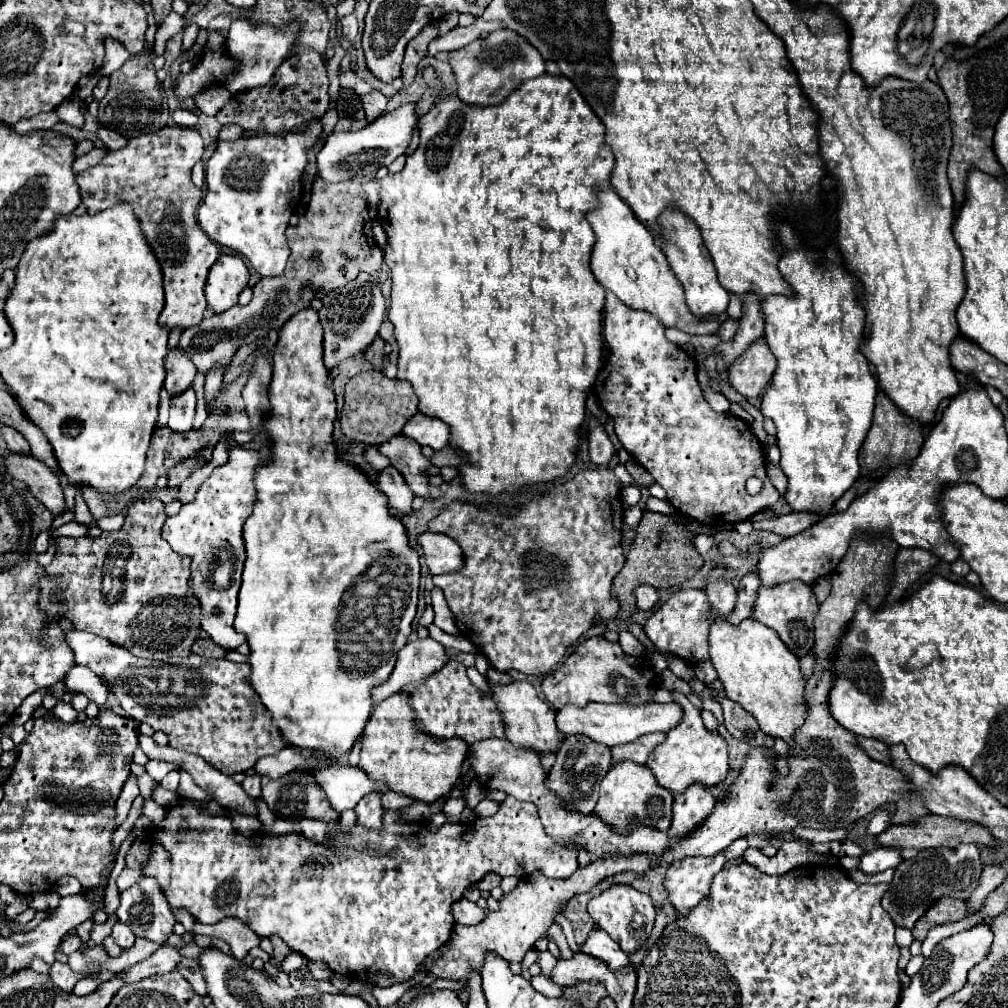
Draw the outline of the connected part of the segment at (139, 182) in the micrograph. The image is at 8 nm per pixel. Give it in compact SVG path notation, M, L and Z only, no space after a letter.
M162 128L154 134L144 134L138 138L130 138L128 146L116 152L108 152L106 158L96 164L90 170L84 170L78 174L78 186L82 194L82 204L88 208L88 214L106 210L118 202L128 202L136 216L142 222L142 230L156 252L156 258L162 266L164 274L164 292L166 292L166 304L160 314L160 324L166 328L188 328L196 326L202 322L202 314L206 310L206 298L204 298L204 284L206 284L206 274L210 266L218 260L220 252L218 246L200 230L200 224L196 222L196 210L202 202L202 190L196 188L190 180L192 166L202 160L204 154L204 142L198 130L194 128Z

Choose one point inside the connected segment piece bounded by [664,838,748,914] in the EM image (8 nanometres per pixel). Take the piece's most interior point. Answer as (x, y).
(687, 880)

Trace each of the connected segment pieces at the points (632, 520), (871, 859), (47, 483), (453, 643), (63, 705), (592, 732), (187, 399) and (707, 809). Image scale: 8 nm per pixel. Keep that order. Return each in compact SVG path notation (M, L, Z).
M639 505L632 506L624 511L624 523L632 528L636 528L643 516L643 511Z
M876 848L872 852L866 852L860 858L860 870L864 874L876 874L876 872L884 872L886 868L896 868L902 862L900 850L896 848Z
M10 454L6 468L14 478L26 482L36 500L40 500L54 516L66 512L66 498L60 480L52 470L48 470L48 466L44 466L44 462L32 458L30 454Z
M428 626L428 632L430 632L430 636L436 640L436 642L440 642L446 650L458 650L458 652L476 652L476 646L468 640L468 638L464 638L464 636L452 636L452 634L446 634L446 632L442 632L438 626Z
M58 702L56 708L51 710L51 713L62 720L62 722L74 722L78 720L78 712L74 710L74 706L70 702Z
M646 702L640 706L632 704L588 704L584 708L578 706L564 706L556 714L556 726L566 736L570 734L586 734L596 742L602 742L606 746L618 746L634 742L636 738L652 732L670 732L674 730L684 718L684 708L678 702L658 704L658 702Z
M190 386L184 392L172 396L168 426L172 430L188 432L192 428L192 422L194 422L194 410L196 410L196 392Z
M694 782L682 794L674 798L674 816L672 826L668 828L668 838L674 844L682 834L692 832L714 808L716 798L706 784Z

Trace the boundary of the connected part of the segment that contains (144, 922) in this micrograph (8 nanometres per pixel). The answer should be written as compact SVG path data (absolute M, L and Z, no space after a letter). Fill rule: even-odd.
M140 876L134 886L120 894L120 908L116 914L136 936L158 944L164 942L176 922L158 880L152 876Z

